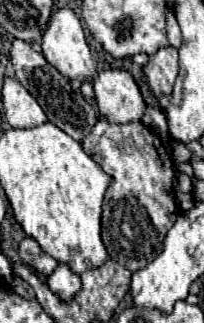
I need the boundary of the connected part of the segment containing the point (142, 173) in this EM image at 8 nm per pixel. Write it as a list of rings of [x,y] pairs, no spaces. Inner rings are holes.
[[[98,122],[82,142],[84,152],[112,176],[102,204],[102,242],[108,256],[132,272],[144,268],[158,252],[176,220],[174,176],[166,170],[156,148],[154,134],[142,122],[110,124]]]

